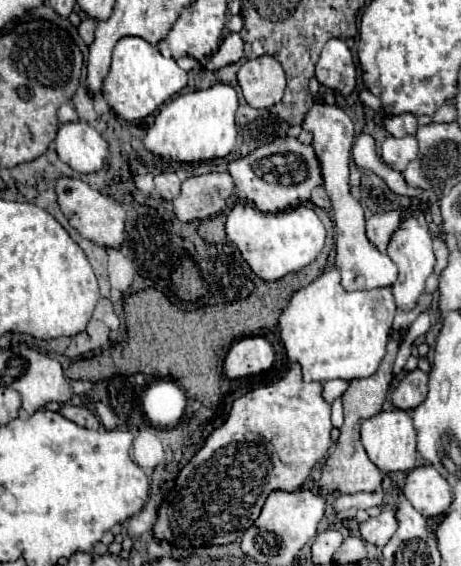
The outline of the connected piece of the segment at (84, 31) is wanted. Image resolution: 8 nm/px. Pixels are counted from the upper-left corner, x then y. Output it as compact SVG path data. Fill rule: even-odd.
M93 18L83 20L81 26L79 26L79 36L81 36L81 40L83 40L87 46L93 44L93 32L95 32L95 26L97 26L97 22L95 22Z

